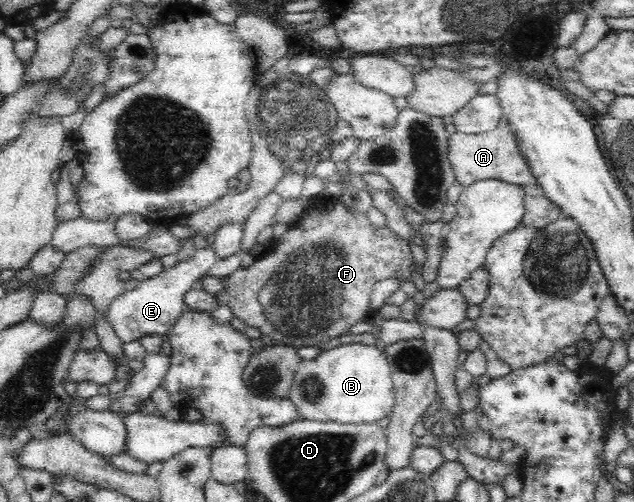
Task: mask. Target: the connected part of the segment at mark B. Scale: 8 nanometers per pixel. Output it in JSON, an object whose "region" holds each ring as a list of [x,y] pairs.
{"region":[[[353,343],[320,353],[311,361],[303,360],[294,374],[288,398],[293,402],[297,414],[303,420],[317,423],[375,425],[384,417],[391,417],[396,397],[390,368],[384,352],[379,351],[373,345]]]}

